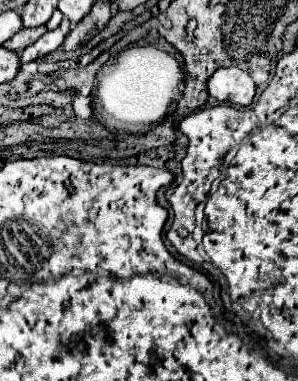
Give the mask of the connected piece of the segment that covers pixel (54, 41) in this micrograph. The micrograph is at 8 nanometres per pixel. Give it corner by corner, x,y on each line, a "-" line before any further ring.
64,18
62,24
60,24
56,30
46,32
44,36
40,36
32,46
28,46
28,48
22,52
22,64
30,62
30,60
36,60
36,58
40,58
40,56
44,56
44,54
50,54
52,50
60,48
70,30
72,30
72,22

